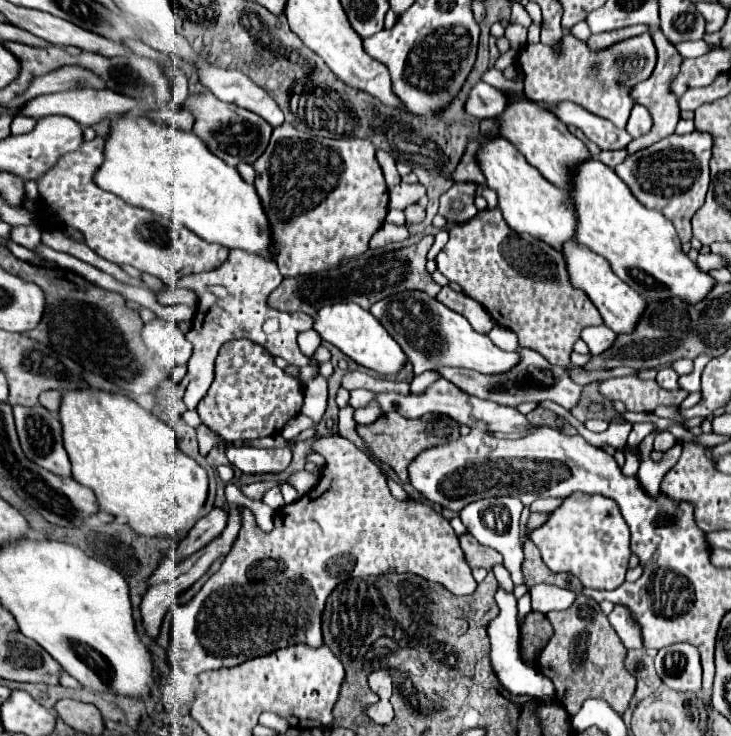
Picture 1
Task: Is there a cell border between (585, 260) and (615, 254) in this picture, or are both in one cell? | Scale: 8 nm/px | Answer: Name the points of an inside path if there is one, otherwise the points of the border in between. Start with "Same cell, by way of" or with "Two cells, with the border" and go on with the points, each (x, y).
Two cells, with the border (577, 241), (592, 252), (603, 256), (610, 263), (614, 274), (628, 284), (630, 288), (636, 290), (640, 296), (643, 296), (647, 303)

